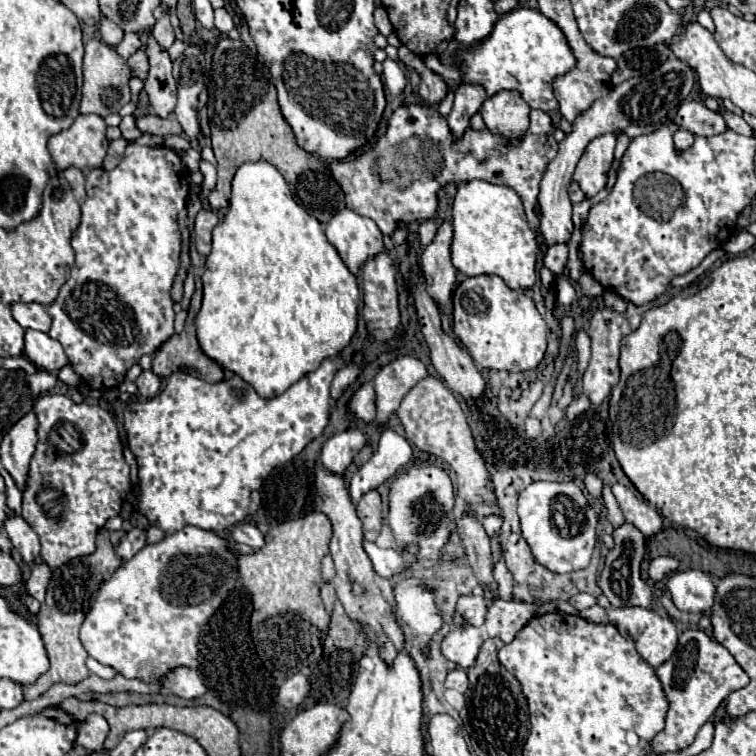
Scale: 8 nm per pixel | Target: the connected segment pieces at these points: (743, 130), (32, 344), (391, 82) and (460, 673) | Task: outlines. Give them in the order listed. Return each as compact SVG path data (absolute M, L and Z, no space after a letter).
M724 111L722 117L724 117L726 125L728 125L732 131L736 131L736 133L740 133L740 135L754 135L754 131L750 129L750 125L748 125L742 117L738 117L738 115L730 113L730 111Z
M26 329L26 337L24 337L24 355L36 365L36 367L44 367L50 373L60 371L68 359L66 353L62 349L62 345L48 337L42 331L34 331L34 329Z
M386 59L382 65L384 65L384 73L382 73L382 77L384 77L384 79L389 79L383 79L385 87L393 95L402 94L406 87L407 80L398 61Z
M454 669L448 673L446 681L444 681L444 687L446 689L456 689L460 693L464 693L468 689L468 677L466 677L466 671L464 669Z

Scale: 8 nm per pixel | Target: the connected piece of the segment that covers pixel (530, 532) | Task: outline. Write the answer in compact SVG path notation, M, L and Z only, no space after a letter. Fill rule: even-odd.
M536 481L520 493L518 515L522 537L540 565L552 573L570 573L588 565L596 545L598 513L592 505L588 505L588 499L578 485Z

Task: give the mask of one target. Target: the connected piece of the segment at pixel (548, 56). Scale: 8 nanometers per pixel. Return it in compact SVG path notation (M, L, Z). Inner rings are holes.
M524 7L504 13L484 41L462 49L454 61L462 73L462 83L482 85L488 97L498 91L518 91L530 109L540 109L546 113L558 107L552 93L552 79L570 71L574 63L576 59L558 25L540 11Z

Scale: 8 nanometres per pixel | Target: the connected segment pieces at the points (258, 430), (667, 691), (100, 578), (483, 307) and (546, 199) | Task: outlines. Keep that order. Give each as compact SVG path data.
M340 355L328 357L316 371L304 375L298 383L272 399L260 397L256 389L238 375L210 385L188 371L176 371L168 377L164 391L154 399L130 401L124 409L124 429L128 433L130 449L138 461L140 513L146 515L152 525L166 531L166 535L186 525L222 531L246 519L250 493L260 489L264 479L276 467L292 461L314 437L324 431L330 417L328 389L334 375L346 365L348 361Z
M686 629L680 635L680 643L674 655L664 661L656 675L662 683L664 695L670 703L666 715L666 727L652 739L652 753L678 753L690 747L696 739L700 727L714 715L718 705L732 693L748 685L748 675L734 661L734 657L712 637L708 637L702 629Z
M100 529L98 539L96 539L98 547L92 555L86 557L78 557L68 561L66 565L58 567L52 571L52 581L48 585L48 593L46 593L46 601L38 611L38 629L40 635L44 639L46 651L48 651L48 659L50 659L50 669L40 675L34 683L30 685L22 685L24 691L24 699L36 699L42 693L46 693L54 683L78 683L82 679L86 679L90 675L90 671L86 669L86 657L88 653L84 651L80 637L78 637L78 629L100 589L100 585L120 567L120 559L114 551L114 547L108 541L106 529Z
M498 275L464 279L452 295L453 333L484 369L530 371L546 353L546 323L534 301L522 291L512 291Z
M670 57L664 65L660 65L656 71L652 71L646 77L632 77L616 87L602 99L596 99L588 111L580 113L578 119L572 123L572 131L566 133L566 137L558 143L558 155L550 161L542 183L540 183L540 227L538 227L538 241L544 245L554 243L568 243L570 235L574 231L572 225L572 203L568 197L568 187L574 175L574 167L578 159L582 157L584 147L588 141L592 141L598 135L614 133L618 129L626 129L630 125L658 125L668 119L668 115L680 107L684 99L688 99L690 91L694 87L694 71L680 59Z

